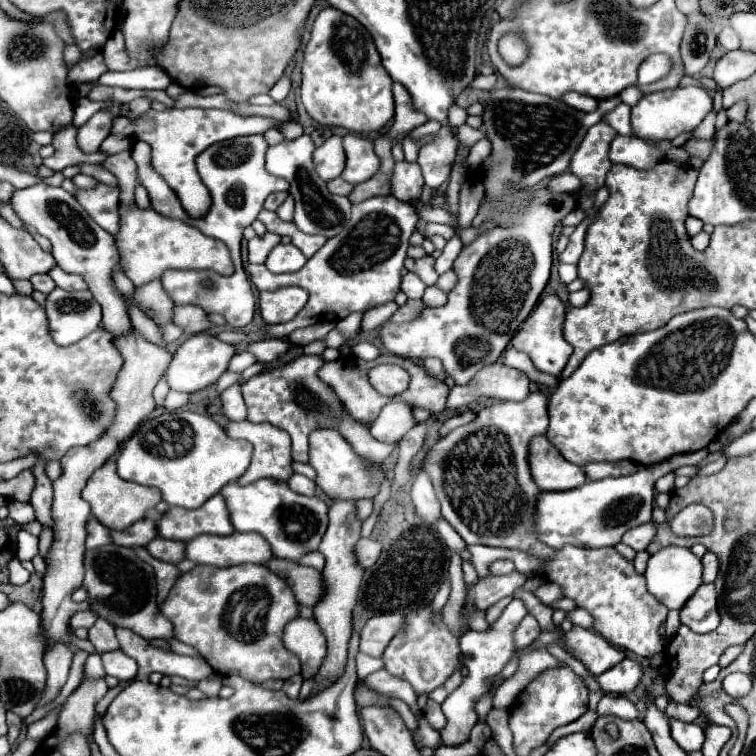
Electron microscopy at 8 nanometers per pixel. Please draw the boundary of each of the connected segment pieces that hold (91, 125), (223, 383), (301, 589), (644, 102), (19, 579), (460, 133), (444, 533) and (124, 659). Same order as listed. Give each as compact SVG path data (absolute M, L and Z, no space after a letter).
M97 112L93 114L81 128L79 128L79 134L77 134L77 142L79 142L79 148L85 152L85 154L91 154L91 152L97 152L101 142L111 134L111 124L115 120L115 114L111 112Z
M225 372L225 374L217 380L217 390L219 390L219 392L227 390L229 386L237 384L237 382L239 382L239 378L241 378L241 374L239 374L239 372Z
M279 558L269 560L267 568L287 580L301 606L315 608L319 596L323 596L323 574L319 570L303 566L293 560L279 560Z
M687 86L663 92L645 94L633 108L631 108L631 128L639 138L653 138L653 140L673 140L685 130L693 130L699 122L713 109L713 99L705 88Z
M13 558L9 562L9 576L11 576L11 584L25 584L31 574L21 566L21 562L17 558Z
M464 124L458 128L452 128L455 136L458 139L458 147L468 147L470 148L485 136L485 131L483 129L474 129L471 126Z
M441 518L435 525L435 529L443 540L444 544L452 550L461 553L466 543L453 529L453 527L444 519Z
M121 650L105 652L101 654L101 660L107 676L115 676L119 680L133 680L137 676L137 662Z

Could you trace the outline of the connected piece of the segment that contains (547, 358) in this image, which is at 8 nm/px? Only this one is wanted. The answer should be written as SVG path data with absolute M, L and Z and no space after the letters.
M545 294L533 308L533 312L527 316L527 320L521 324L519 332L513 336L511 346L521 348L521 352L525 352L533 360L535 368L539 368L541 372L561 376L573 352L571 344L563 338L563 320L565 320L565 304L561 302L561 298L557 294Z

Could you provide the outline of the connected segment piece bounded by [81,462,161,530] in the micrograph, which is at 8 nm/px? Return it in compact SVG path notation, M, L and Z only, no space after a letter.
M107 462L103 464L99 470L95 470L91 474L91 478L87 480L87 486L83 488L83 500L87 500L91 504L91 512L93 516L103 522L109 530L123 530L129 528L131 524L135 524L137 520L145 518L145 512L153 510L159 502L161 502L161 492L157 488L149 488L149 486L139 486L135 482L127 482L123 478L119 478L115 464Z

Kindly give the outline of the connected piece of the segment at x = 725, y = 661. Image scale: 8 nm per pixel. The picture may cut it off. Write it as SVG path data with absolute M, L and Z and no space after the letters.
M731 646L731 648L727 648L725 652L723 652L723 656L721 656L721 660L719 660L719 666L721 668L725 668L725 666L729 666L739 654L743 652L743 646Z

